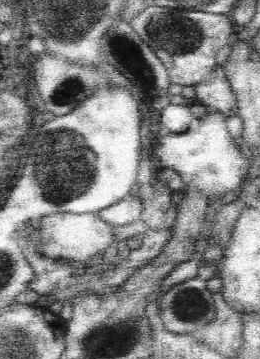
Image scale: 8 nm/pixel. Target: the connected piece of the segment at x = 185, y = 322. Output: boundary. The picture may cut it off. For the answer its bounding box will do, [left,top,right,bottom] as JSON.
[160,277,216,335]

